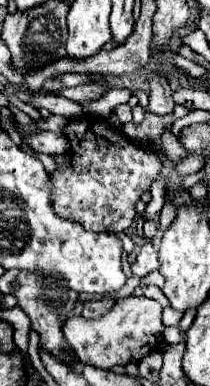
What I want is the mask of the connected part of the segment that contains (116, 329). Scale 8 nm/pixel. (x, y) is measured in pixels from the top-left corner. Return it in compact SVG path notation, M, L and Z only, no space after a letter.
M126 297L118 299L110 313L98 319L84 319L84 317L70 317L64 325L64 335L68 343L74 347L78 359L84 365L92 365L98 369L112 369L114 365L128 365L140 363L148 353L160 351L164 343L162 331L164 325L160 321L162 305L148 297Z

